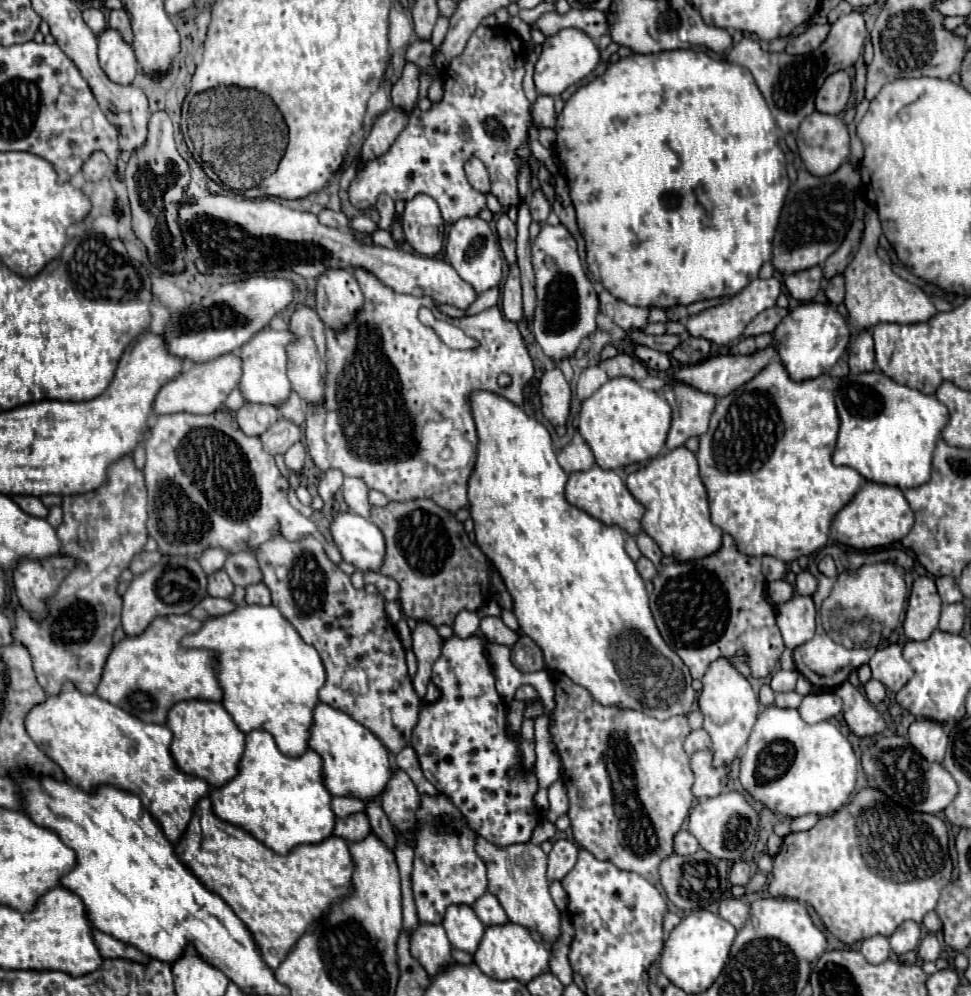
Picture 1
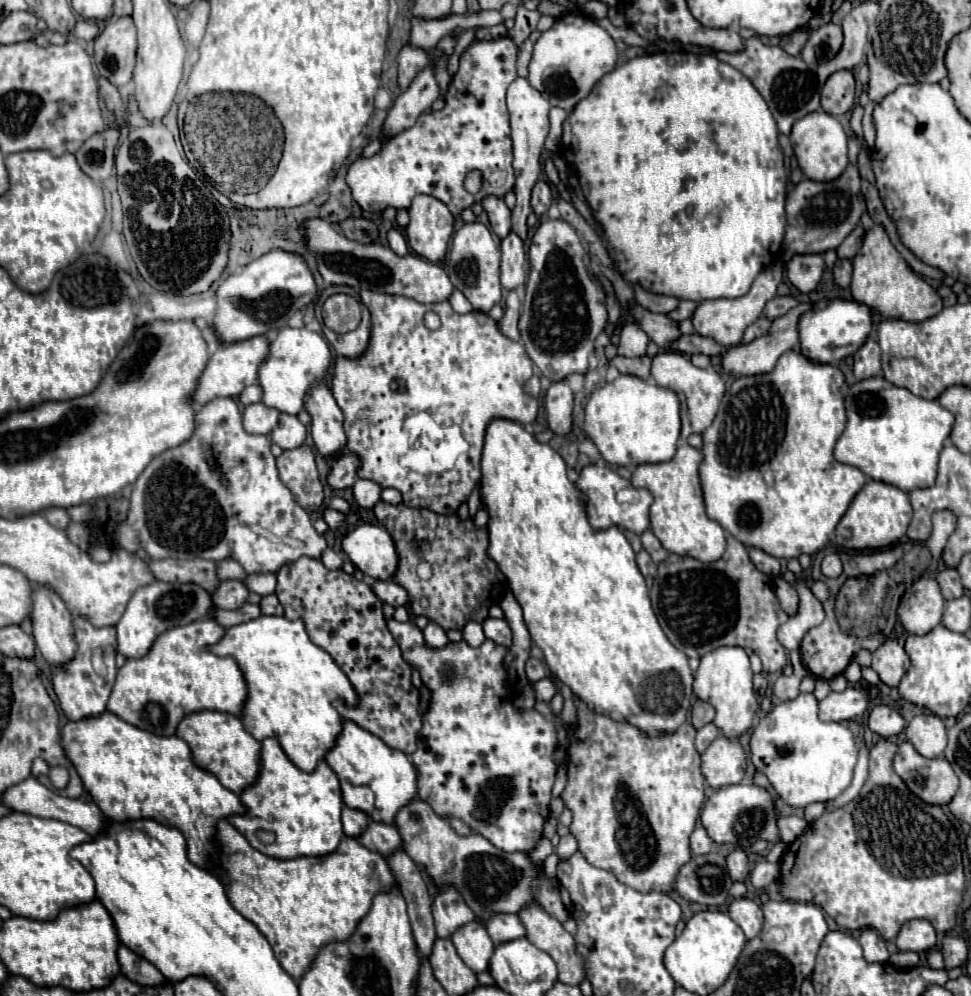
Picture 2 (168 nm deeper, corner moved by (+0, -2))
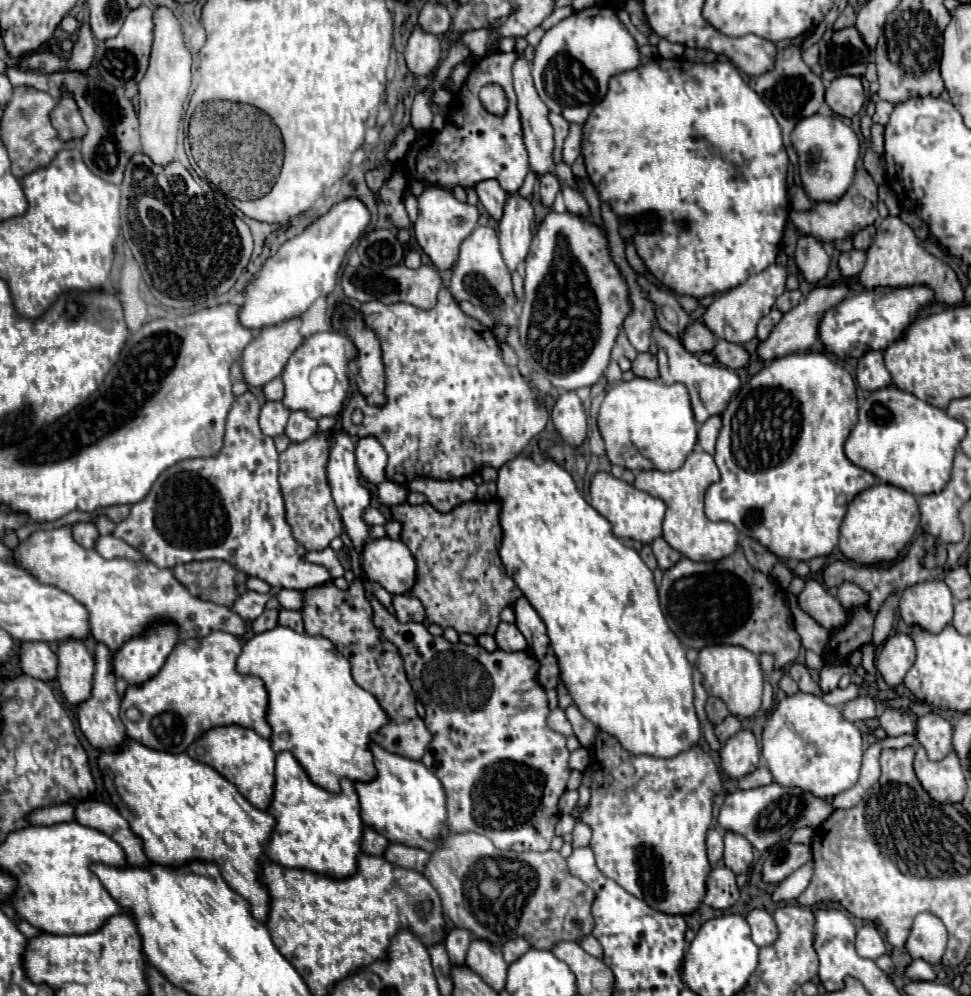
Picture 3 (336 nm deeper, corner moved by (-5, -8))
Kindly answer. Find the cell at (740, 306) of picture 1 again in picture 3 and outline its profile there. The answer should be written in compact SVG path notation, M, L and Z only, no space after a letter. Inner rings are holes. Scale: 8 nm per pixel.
M782 264L768 266L764 272L750 276L738 288L716 296L716 300L706 308L702 322L712 330L712 334L716 338L722 338L722 340L728 340L734 344L750 342L756 336L756 324L760 322L760 318L772 310L776 298L786 290L784 284L786 284L787 276L788 272Z

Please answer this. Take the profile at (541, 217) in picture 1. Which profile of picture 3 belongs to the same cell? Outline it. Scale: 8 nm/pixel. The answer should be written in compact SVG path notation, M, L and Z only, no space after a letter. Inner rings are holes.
M544 174L540 178L540 184L538 184L538 196L540 196L542 206L552 206L558 192L560 192L558 178L554 174Z

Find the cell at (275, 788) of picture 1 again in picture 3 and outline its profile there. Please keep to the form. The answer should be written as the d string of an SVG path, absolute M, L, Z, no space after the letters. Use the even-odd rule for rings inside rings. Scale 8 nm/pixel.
M280 752L276 756L276 786L268 812L276 818L270 842L264 848L272 862L332 878L346 878L354 874L364 824L360 820L360 804L352 780L340 780L338 794L328 792L310 782L290 752Z

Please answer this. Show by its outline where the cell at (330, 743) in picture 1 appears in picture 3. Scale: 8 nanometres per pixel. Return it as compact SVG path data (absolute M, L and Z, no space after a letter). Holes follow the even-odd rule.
M370 742L376 778L370 782L354 782L362 822L380 832L388 842L408 844L432 852L446 826L446 794L440 780L418 760L392 754Z

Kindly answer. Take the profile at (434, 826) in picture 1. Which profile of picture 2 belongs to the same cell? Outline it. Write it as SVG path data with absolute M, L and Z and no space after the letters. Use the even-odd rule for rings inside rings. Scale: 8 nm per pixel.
M449 886L441 888L433 900L433 918L437 928L437 938L451 938L451 934L471 922L475 916L471 908L463 902L459 892Z

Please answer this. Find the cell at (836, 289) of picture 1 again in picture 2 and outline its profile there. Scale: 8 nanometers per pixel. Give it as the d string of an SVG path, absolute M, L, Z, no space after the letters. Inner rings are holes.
M837 260L837 262L835 262L835 266L833 266L835 282L837 282L839 286L847 288L847 286L849 286L849 282L851 282L851 270L853 270L851 260Z

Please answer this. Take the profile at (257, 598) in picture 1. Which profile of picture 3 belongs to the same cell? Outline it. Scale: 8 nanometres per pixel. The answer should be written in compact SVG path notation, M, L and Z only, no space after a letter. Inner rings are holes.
M280 608L280 614L278 614L278 624L280 626L288 626L296 632L304 632L304 624L302 624L302 616L298 610L286 610L286 608Z

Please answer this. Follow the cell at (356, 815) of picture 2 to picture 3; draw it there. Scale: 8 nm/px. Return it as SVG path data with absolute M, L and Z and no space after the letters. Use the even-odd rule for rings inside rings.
M366 826L360 844L362 844L362 852L374 854L374 856L382 856L384 854L384 848L388 846L388 840L382 834L378 834L376 830L372 830L372 828Z

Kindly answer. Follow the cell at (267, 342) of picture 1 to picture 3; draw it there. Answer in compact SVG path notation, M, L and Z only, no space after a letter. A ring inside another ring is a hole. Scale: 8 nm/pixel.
M318 332L308 336L290 356L282 372L284 398L282 404L290 412L306 412L312 418L336 416L348 394L348 366L346 362L356 356L354 344L338 332Z

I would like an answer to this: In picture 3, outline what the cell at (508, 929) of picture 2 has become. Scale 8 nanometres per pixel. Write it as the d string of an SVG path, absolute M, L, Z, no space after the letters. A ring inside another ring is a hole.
M516 936L512 940L508 940L504 946L502 946L502 954L504 954L504 960L510 964L512 960L516 960L516 956L522 956L526 950L530 948L528 940L524 936Z

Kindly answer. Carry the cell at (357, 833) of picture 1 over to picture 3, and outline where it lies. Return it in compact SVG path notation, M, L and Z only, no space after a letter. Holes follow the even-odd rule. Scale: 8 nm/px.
M392 842L392 844L388 844L384 858L394 866L422 872L426 862L428 862L428 852L422 850L422 848L412 848L412 846L406 846L406 844Z

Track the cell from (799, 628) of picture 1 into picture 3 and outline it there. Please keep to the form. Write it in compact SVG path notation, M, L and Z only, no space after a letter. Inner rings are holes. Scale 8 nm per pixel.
M806 580L804 590L798 594L798 604L826 630L836 630L846 622L846 608L842 608L840 602L816 580Z

